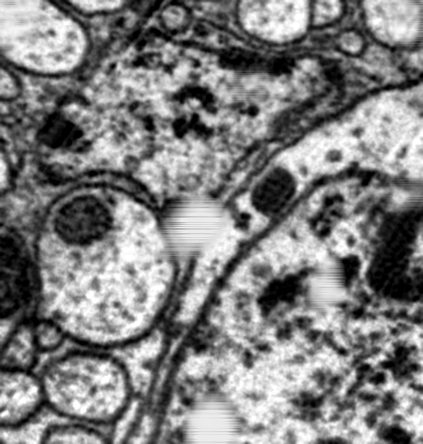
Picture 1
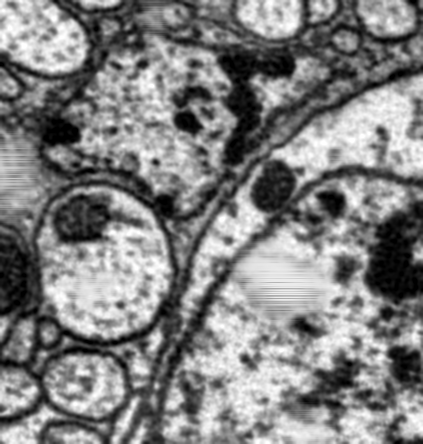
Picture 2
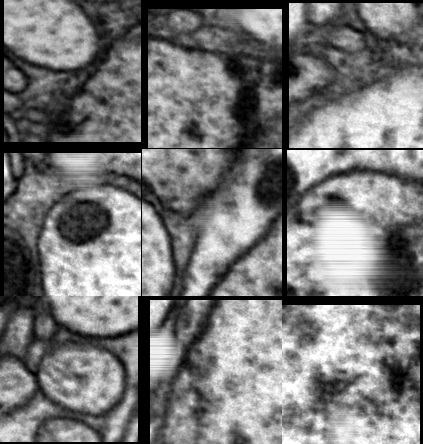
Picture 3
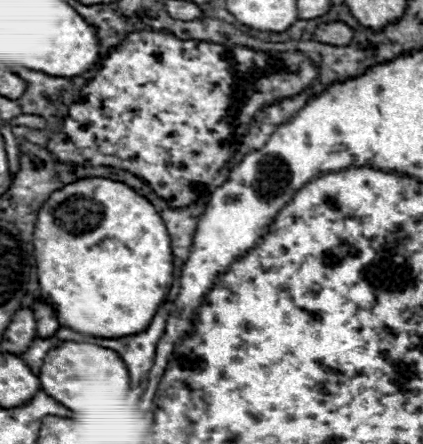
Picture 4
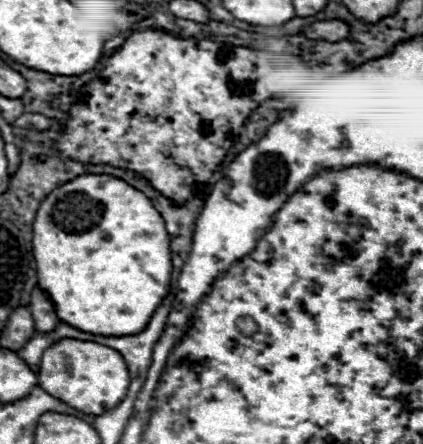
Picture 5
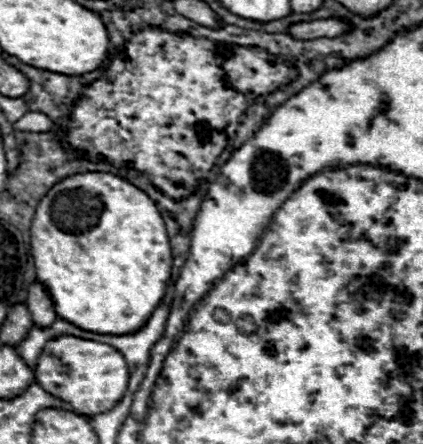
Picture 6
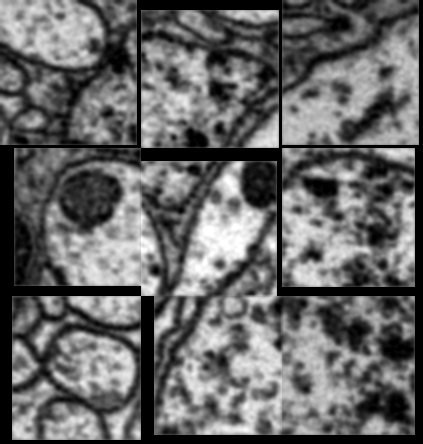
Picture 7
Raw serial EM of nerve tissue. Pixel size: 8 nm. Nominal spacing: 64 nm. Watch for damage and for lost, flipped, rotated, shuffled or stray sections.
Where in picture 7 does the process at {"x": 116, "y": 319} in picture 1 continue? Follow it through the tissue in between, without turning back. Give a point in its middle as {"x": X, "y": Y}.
{"x": 110, "y": 232}

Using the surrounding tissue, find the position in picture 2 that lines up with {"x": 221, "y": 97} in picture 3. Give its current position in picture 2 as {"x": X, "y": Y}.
{"x": 215, "y": 88}

